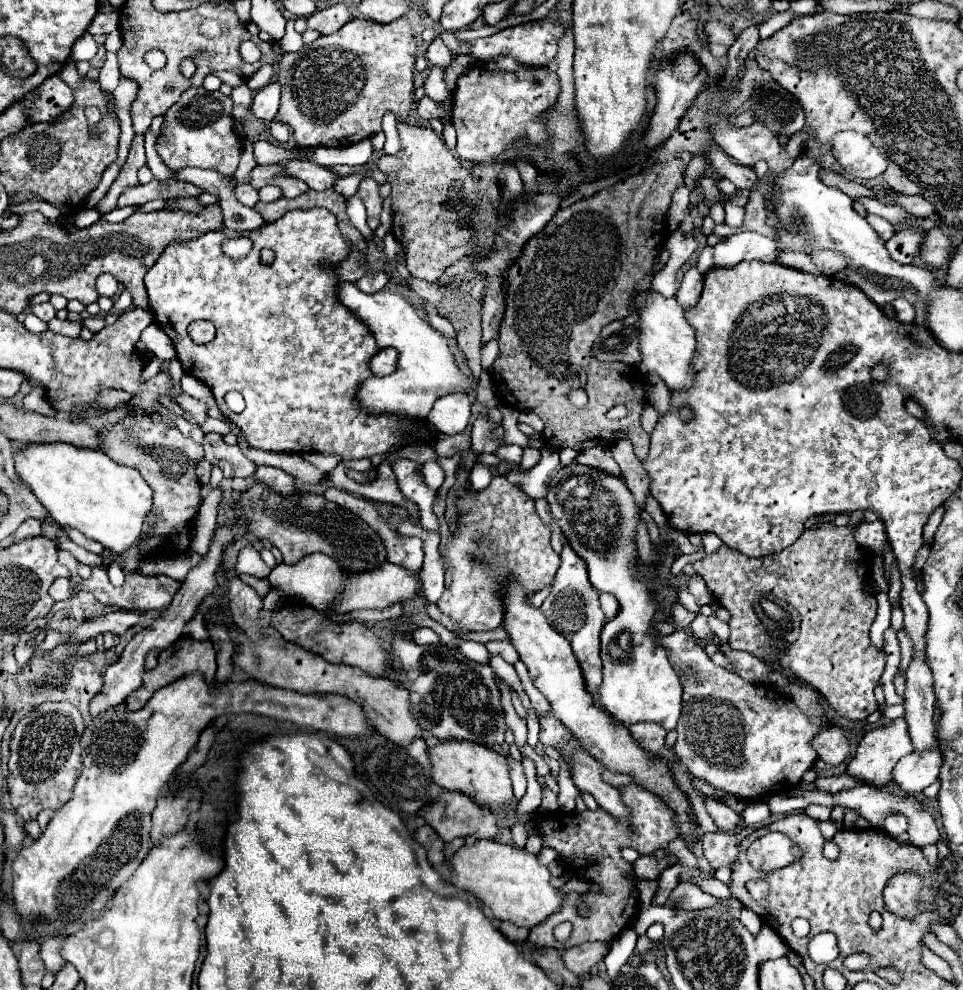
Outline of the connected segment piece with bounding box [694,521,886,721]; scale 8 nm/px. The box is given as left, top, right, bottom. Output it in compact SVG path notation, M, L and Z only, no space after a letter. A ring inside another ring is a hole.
M824 521L812 529L804 529L798 541L786 547L784 551L772 553L766 557L748 557L724 545L714 555L708 555L696 561L694 569L706 581L706 587L712 591L718 605L728 609L730 613L730 621L728 621L730 649L748 651L764 661L770 661L780 665L782 669L788 669L804 683L818 689L840 717L846 717L852 721L866 721L878 709L874 687L878 685L878 679L884 673L886 655L874 649L874 645L868 639L870 625L876 617L876 597L874 593L864 591L864 587L868 585L868 571L872 567L874 555L864 547L858 547L854 537L856 527L858 525L836 527L834 523ZM764 597L774 597L778 601L784 601L800 615L800 637L794 643L788 643L784 651L776 645L776 641L764 629L762 619L754 611L754 603L760 603Z

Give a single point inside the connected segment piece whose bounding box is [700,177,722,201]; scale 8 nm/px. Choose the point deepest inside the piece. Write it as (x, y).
(708, 184)

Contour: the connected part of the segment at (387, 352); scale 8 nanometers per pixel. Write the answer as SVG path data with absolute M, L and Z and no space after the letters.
M382 349L378 355L372 357L370 363L372 363L370 369L372 369L374 375L378 375L378 377L386 377L386 375L394 373L396 363L398 363L398 353L396 353L394 349Z

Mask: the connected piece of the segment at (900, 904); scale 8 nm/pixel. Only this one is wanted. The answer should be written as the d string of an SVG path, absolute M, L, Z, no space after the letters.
M900 871L892 881L886 883L884 889L884 903L886 909L892 915L898 915L902 919L914 919L920 915L920 905L922 905L922 875L912 873L912 871Z

